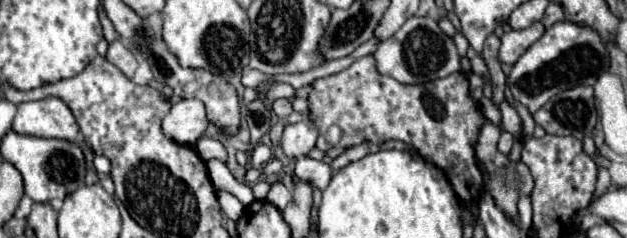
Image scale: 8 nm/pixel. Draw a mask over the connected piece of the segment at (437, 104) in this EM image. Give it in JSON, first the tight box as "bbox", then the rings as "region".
{"bbox":[309,56,485,216],"region":[[[365,56],[359,58],[357,62],[353,62],[347,70],[315,80],[313,82],[313,90],[309,94],[309,102],[311,102],[311,112],[317,116],[317,128],[319,128],[319,140],[317,140],[317,148],[327,152],[329,144],[325,140],[325,132],[329,126],[337,124],[343,130],[343,136],[339,140],[339,146],[349,148],[361,142],[375,142],[381,144],[385,140],[401,140],[409,146],[413,146],[425,160],[435,162],[445,176],[449,174],[449,182],[455,190],[455,194],[459,196],[459,200],[463,202],[463,206],[467,208],[469,214],[477,216],[479,214],[479,198],[483,194],[483,174],[475,156],[475,140],[479,136],[481,126],[485,124],[485,116],[479,108],[479,104],[475,104],[475,100],[469,94],[469,80],[465,78],[463,72],[451,74],[447,78],[429,82],[429,84],[417,84],[417,86],[407,86],[401,84],[389,76],[381,76],[375,70],[373,64],[373,56]]]}

